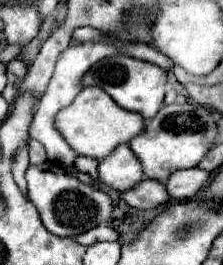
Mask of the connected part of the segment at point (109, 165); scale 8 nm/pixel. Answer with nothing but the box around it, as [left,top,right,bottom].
[99,144,145,192]

